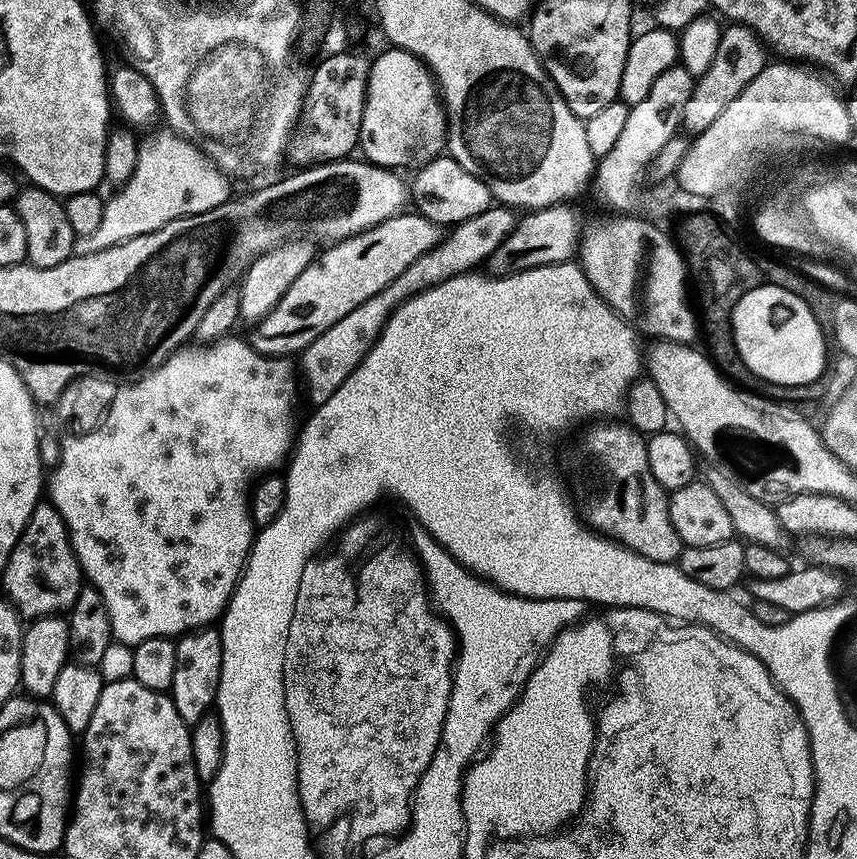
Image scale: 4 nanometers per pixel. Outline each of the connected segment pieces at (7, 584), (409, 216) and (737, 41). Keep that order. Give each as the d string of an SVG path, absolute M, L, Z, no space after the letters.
M41 502L30 514L6 566L3 595L24 618L64 614L78 598L82 587L80 563L72 549L62 514L50 502Z
M405 210L373 228L354 234L345 240L335 241L324 253L317 255L298 278L282 294L270 314L255 325L250 343L263 356L291 357L304 351L304 347L318 338L338 318L346 318L354 306L362 306L366 298L378 294L410 262L422 258L442 239L441 225L428 220L415 210Z
M730 24L723 29L716 56L708 70L697 77L691 97L683 110L681 123L687 133L697 135L706 130L726 105L760 74L768 62L764 51L766 48L763 41L749 27Z

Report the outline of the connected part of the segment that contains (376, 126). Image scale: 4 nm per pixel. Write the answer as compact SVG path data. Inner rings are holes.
M388 46L385 49L380 57L372 60L372 69L368 71L368 91L364 94L364 113L358 148L359 151L364 151L363 159L367 163L389 170L416 170L445 151L446 117L442 97L431 71L425 68L423 60L402 48Z

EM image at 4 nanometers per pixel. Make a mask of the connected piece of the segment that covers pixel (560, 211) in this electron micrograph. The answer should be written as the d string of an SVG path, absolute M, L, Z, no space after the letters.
M565 202L521 215L514 230L488 257L487 271L493 276L510 276L514 272L525 272L528 268L569 263L577 255L582 235L580 216L572 207L571 203Z

